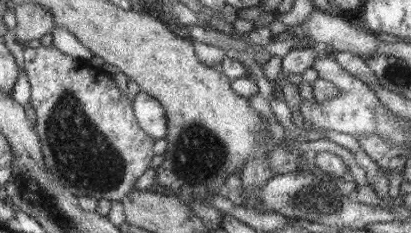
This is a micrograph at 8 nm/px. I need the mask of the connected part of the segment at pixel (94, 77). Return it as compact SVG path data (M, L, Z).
M24 45L23 51L31 86L29 103L37 118L34 127L49 171L62 187L77 198L88 196L96 200L122 201L124 196L134 190L136 181L150 167L150 160L155 155L155 140L140 128L134 114L132 96L124 93L112 75L104 71L97 61L71 58L53 45L40 45L37 48Z

